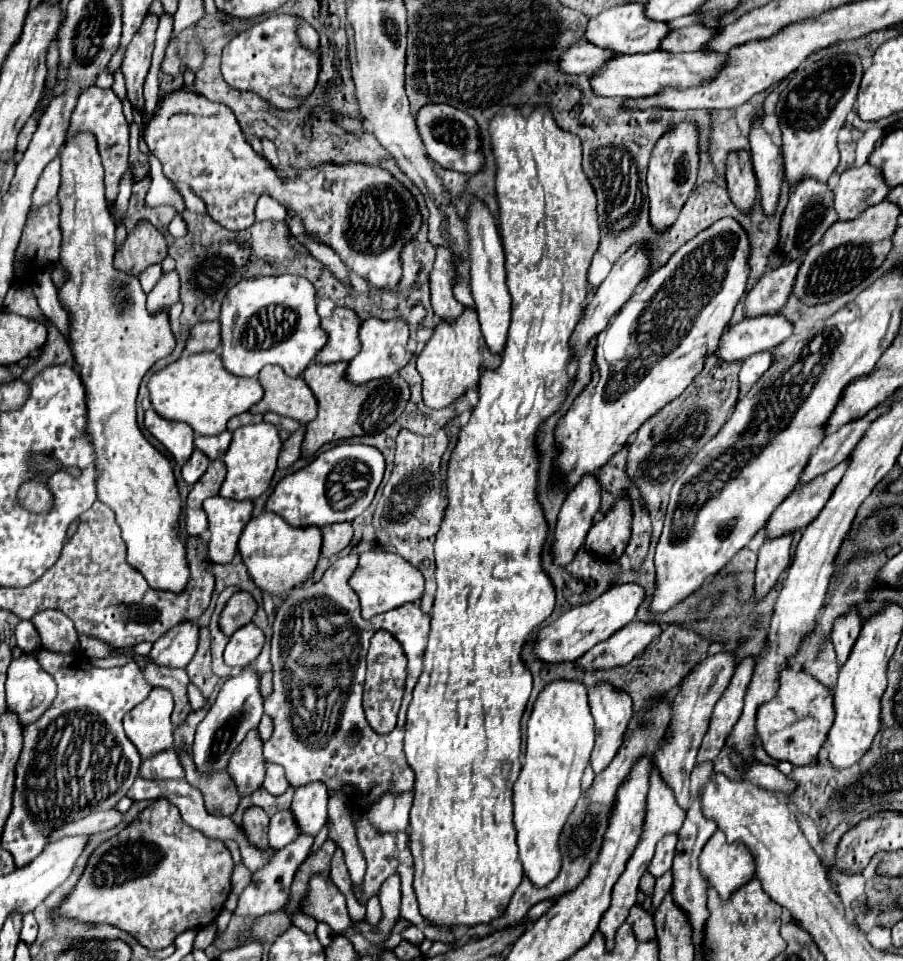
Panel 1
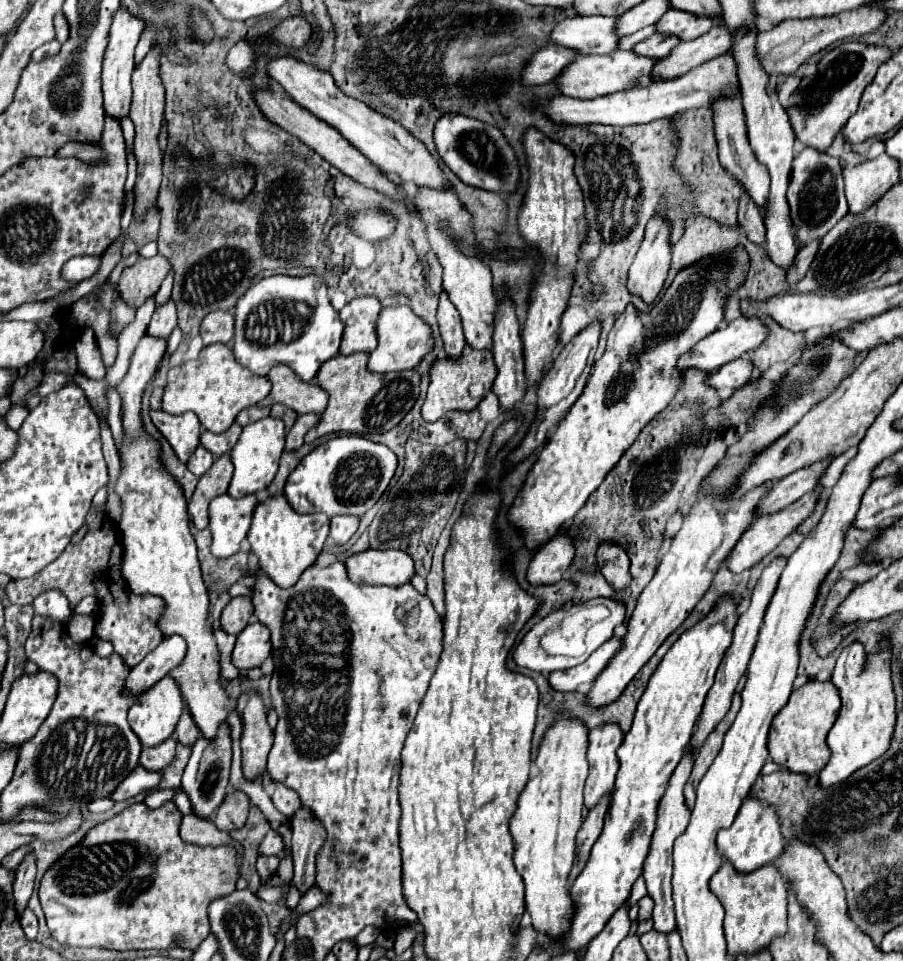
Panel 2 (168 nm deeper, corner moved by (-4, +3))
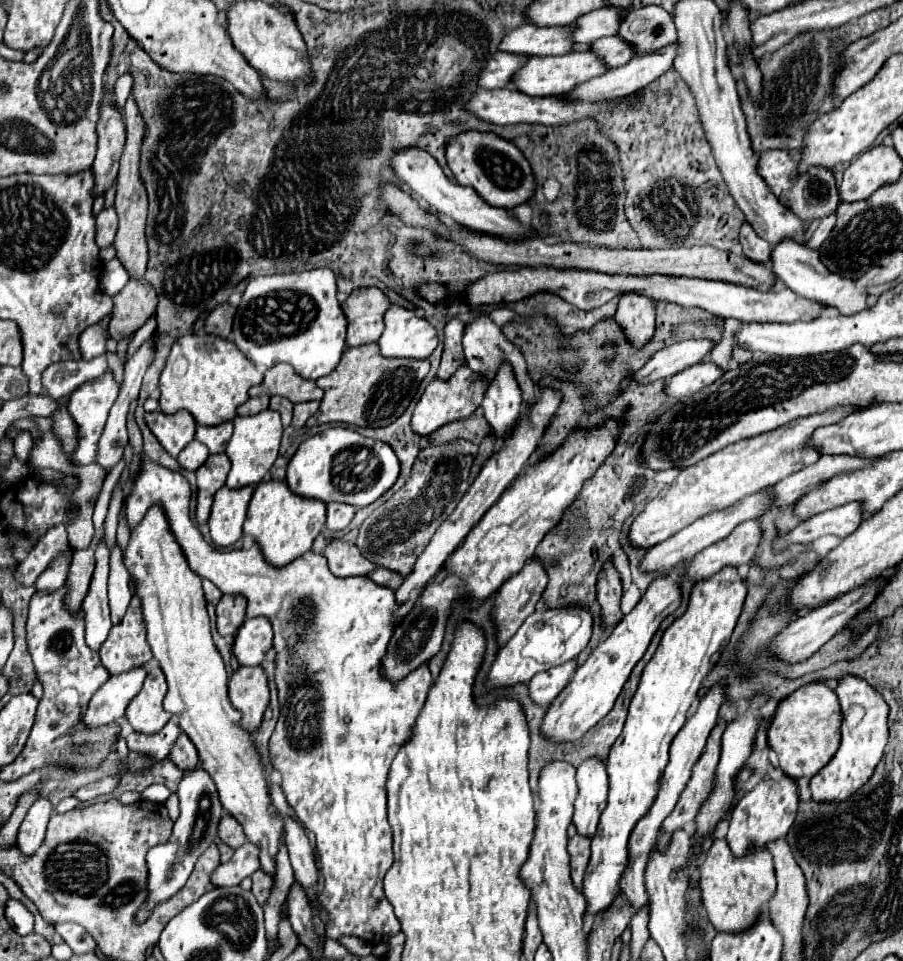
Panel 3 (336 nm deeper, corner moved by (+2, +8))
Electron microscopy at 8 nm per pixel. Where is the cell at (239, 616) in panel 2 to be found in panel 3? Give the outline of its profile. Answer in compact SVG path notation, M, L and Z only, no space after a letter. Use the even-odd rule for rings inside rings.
M224 594L216 604L216 626L222 636L236 634L246 620L246 598L240 594Z

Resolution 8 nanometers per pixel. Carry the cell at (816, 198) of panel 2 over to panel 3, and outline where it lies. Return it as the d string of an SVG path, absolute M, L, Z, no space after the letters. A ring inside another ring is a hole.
M768 150L760 156L760 174L766 178L766 184L772 188L774 196L802 222L812 222L834 214L840 204L840 196L832 170L826 166L810 166L806 172L798 172L800 160L800 150Z

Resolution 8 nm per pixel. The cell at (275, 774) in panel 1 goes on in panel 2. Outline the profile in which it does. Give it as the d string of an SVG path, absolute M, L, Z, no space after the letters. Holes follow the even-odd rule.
M276 783L276 785L274 785L274 791L272 791L272 801L274 801L276 809L278 809L280 813L284 813L286 817L292 817L292 815L294 815L294 813L302 807L300 797L298 797L292 789L284 787L282 783Z

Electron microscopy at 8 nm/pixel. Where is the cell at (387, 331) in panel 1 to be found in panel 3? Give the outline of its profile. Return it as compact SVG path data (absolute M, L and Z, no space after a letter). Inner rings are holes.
M392 304L384 314L384 324L386 328L378 340L378 346L382 356L386 358L428 358L438 346L438 336L434 326L428 324L424 318L418 318L414 310Z

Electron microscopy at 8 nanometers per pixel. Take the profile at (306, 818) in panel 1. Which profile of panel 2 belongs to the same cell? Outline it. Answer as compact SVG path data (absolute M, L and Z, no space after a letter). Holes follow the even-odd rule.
M306 807L290 819L292 825L292 859L294 859L294 887L304 895L314 885L314 861L316 853L324 843L324 829L312 819Z

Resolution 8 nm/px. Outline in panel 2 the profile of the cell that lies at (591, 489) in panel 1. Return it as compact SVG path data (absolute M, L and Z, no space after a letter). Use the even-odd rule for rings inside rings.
M560 531L536 553L536 557L532 557L526 571L526 579L534 587L554 585L572 565L572 559L574 559L574 543L564 535L564 531Z

